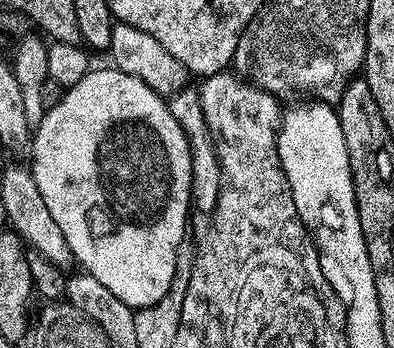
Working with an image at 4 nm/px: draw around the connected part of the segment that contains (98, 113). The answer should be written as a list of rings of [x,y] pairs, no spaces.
[[[107,67],[107,69],[91,68],[90,72],[80,79],[80,83],[69,86],[63,92],[60,103],[56,107],[45,110],[42,114],[42,122],[33,130],[30,156],[28,158],[29,168],[36,179],[36,187],[40,187],[40,196],[44,199],[44,207],[52,219],[60,227],[65,242],[70,248],[70,256],[75,262],[79,261],[81,268],[108,287],[120,303],[124,303],[129,309],[135,311],[144,307],[152,307],[168,293],[168,287],[172,287],[172,275],[176,275],[176,255],[180,251],[180,243],[187,240],[186,220],[190,217],[192,202],[190,192],[192,191],[192,151],[188,147],[188,139],[176,123],[176,115],[172,115],[167,98],[163,94],[152,91],[152,87],[144,84],[139,77],[128,75],[124,71]]]

